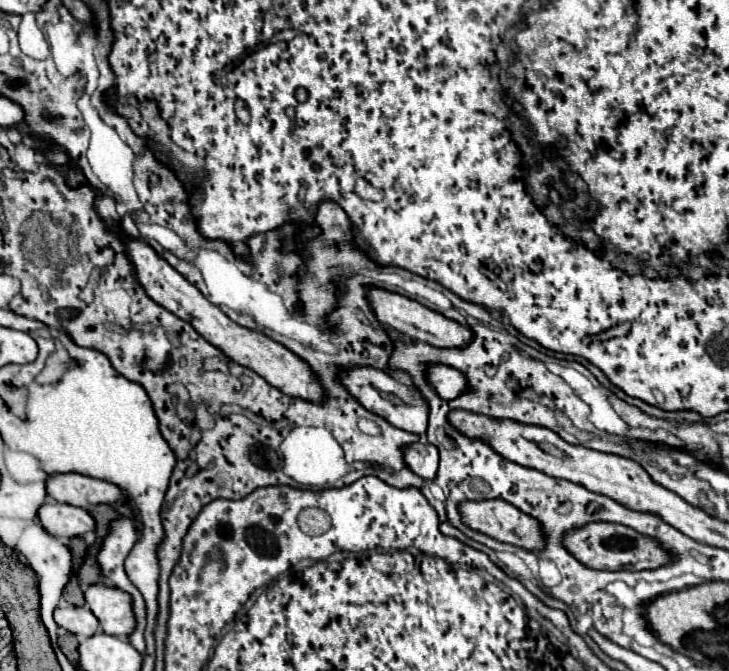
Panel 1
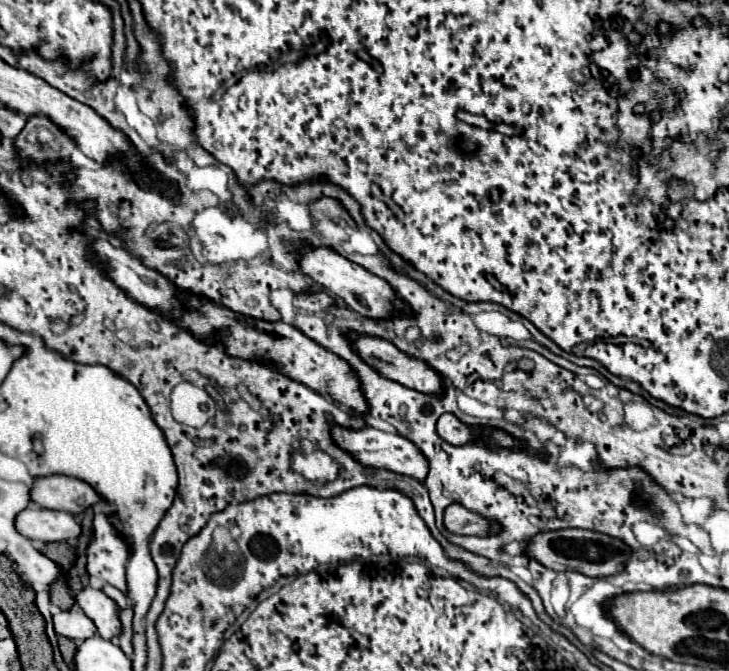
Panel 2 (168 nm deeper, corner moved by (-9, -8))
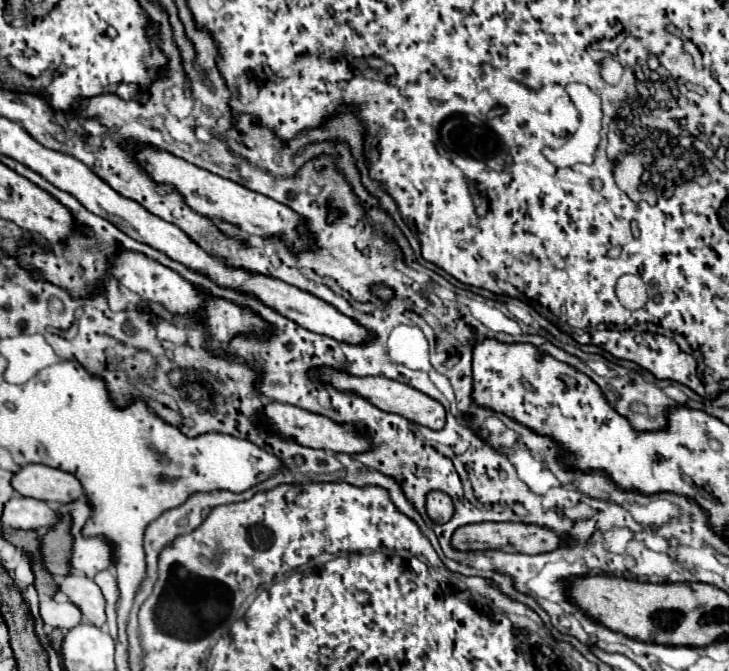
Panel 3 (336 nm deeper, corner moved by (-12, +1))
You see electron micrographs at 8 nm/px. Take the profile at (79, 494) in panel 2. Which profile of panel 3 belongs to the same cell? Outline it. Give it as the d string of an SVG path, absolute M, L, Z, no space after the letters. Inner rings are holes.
M26 464L12 476L12 488L20 496L64 504L82 496L82 484L68 472L44 464Z

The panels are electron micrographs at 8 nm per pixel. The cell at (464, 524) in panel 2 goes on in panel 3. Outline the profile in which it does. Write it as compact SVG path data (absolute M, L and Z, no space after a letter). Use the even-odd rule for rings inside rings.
M432 490L426 494L426 514L436 522L448 522L452 518L452 500L450 496L446 496L444 492L438 492L438 490Z

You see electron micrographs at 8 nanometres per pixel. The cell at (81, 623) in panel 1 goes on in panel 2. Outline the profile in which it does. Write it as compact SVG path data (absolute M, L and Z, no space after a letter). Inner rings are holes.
M74 605L73 609L69 609L69 611L61 611L61 613L53 615L53 623L55 623L57 635L69 637L77 643L81 643L97 633L95 623L77 605Z

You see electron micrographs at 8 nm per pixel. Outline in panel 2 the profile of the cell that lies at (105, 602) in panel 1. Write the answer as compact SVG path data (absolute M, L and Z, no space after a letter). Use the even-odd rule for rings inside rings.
M85 587L81 593L75 595L75 601L85 611L85 615L97 625L97 631L103 639L115 639L121 633L119 607L103 591Z

